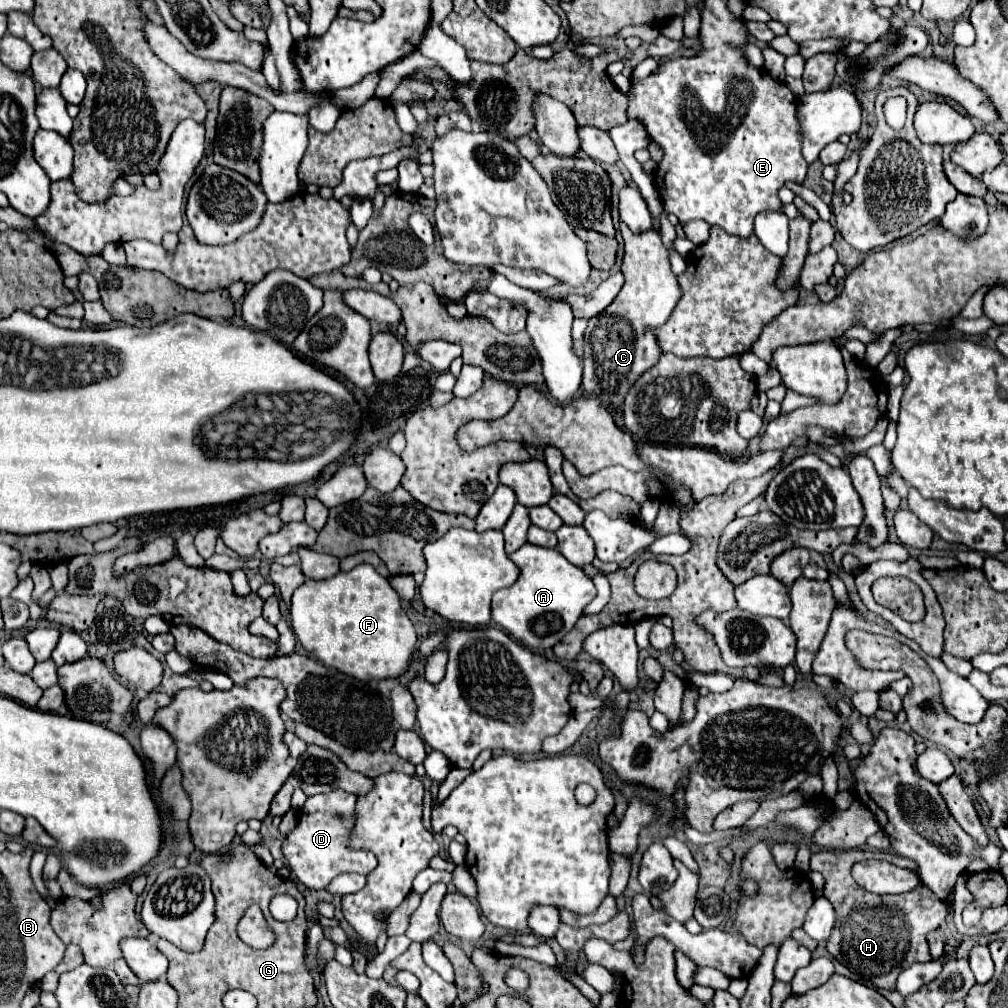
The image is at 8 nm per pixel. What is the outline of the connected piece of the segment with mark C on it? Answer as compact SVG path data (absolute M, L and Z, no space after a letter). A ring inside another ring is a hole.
M621 226L621 234L625 240L621 266L625 284L617 298L601 314L589 320L583 354L583 392L585 396L597 398L609 410L621 410L627 390L641 374L659 362L663 350L653 330L667 322L681 294L659 232L647 230L643 234L633 234L627 226ZM625 322L631 328L625 328Z

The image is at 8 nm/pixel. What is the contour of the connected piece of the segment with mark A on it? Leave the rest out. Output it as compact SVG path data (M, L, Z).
M523 544L509 558L519 566L521 576L511 588L493 594L491 618L515 640L531 650L547 650L555 646L579 620L585 606L595 598L595 584L583 568L571 564L555 548L537 548Z

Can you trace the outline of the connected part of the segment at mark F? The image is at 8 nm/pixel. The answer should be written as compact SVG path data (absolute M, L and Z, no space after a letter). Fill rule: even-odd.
M371 564L329 580L307 580L291 598L289 616L297 640L311 656L359 682L393 680L409 670L417 642L415 626L401 608L397 592Z

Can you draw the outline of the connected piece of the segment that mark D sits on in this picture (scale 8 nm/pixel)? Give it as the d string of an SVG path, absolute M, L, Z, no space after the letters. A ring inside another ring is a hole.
M333 790L329 794L317 794L307 798L303 810L299 812L299 822L293 832L289 832L283 840L283 856L287 860L289 870L303 882L309 890L323 890L327 884L343 872L357 872L369 874L377 866L377 858L365 850L351 850L347 848L347 834L351 824L351 814L355 808L355 794Z

